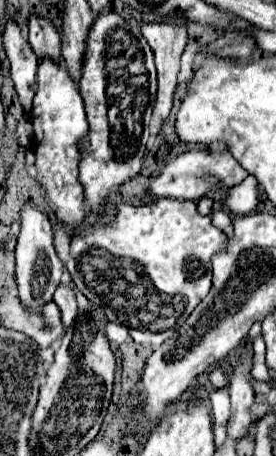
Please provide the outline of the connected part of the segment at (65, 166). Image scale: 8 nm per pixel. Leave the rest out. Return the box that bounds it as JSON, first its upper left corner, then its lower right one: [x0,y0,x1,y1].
[32,59,88,229]

